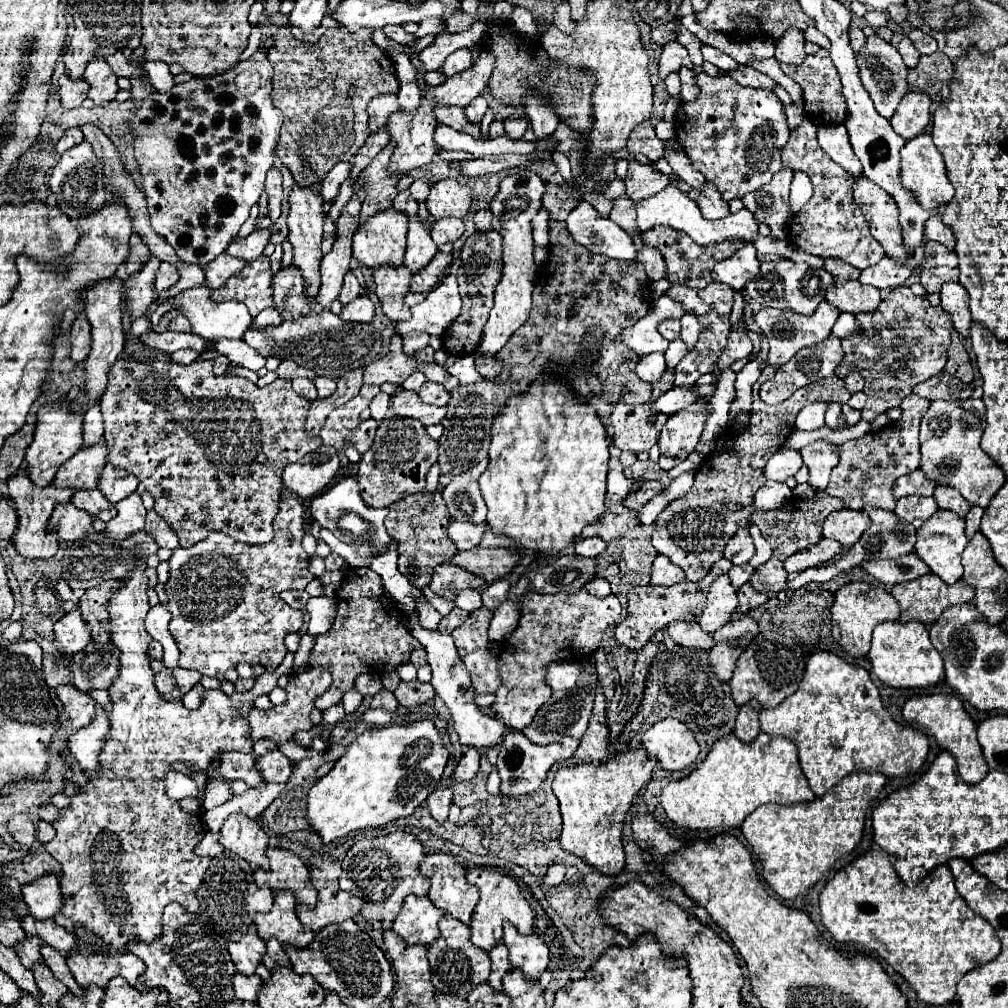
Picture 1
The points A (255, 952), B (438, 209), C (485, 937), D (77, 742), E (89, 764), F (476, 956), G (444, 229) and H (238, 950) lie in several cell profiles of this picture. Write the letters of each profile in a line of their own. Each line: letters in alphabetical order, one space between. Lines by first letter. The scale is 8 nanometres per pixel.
A H
B
C
D E
F
G

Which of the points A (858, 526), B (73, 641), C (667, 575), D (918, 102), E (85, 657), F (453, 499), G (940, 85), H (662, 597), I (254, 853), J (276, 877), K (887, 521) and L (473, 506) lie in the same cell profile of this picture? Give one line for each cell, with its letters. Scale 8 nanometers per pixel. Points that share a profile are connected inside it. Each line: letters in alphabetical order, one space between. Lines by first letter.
A
B
C
D
E
F L
G
H
I
J
K

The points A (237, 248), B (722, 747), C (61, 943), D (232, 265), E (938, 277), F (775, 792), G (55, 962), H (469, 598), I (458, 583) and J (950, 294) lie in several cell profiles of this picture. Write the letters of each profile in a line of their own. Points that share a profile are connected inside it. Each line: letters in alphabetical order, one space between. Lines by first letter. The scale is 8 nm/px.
A
B F
C
D
E
G
H
I
J

